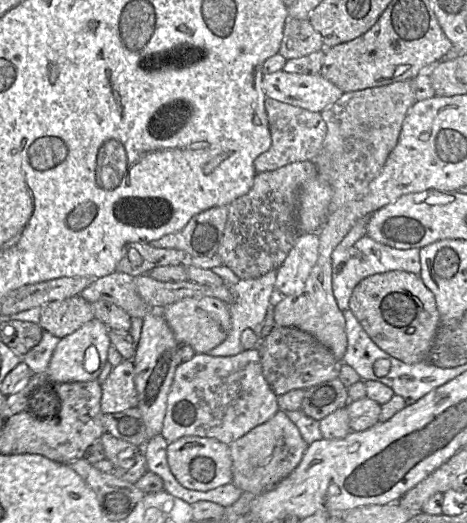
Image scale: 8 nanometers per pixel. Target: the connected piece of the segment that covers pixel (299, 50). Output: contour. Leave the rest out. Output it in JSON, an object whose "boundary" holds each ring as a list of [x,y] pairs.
{"boundary":[[[287,19],[278,50],[280,55],[289,60],[322,50],[324,51],[322,37],[308,19]]]}

